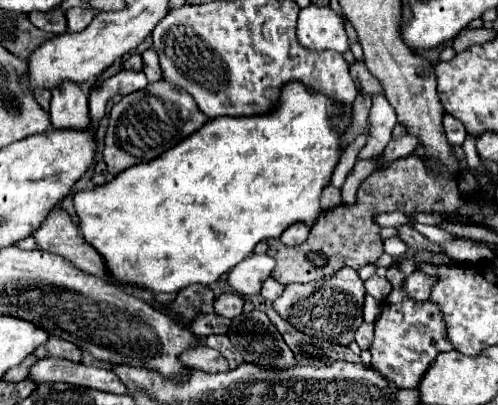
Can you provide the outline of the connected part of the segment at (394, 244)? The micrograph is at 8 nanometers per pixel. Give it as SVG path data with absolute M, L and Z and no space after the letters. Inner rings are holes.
M388 238L388 240L384 240L384 252L390 254L390 256L394 256L394 258L404 256L406 250L408 250L408 246L400 238Z

